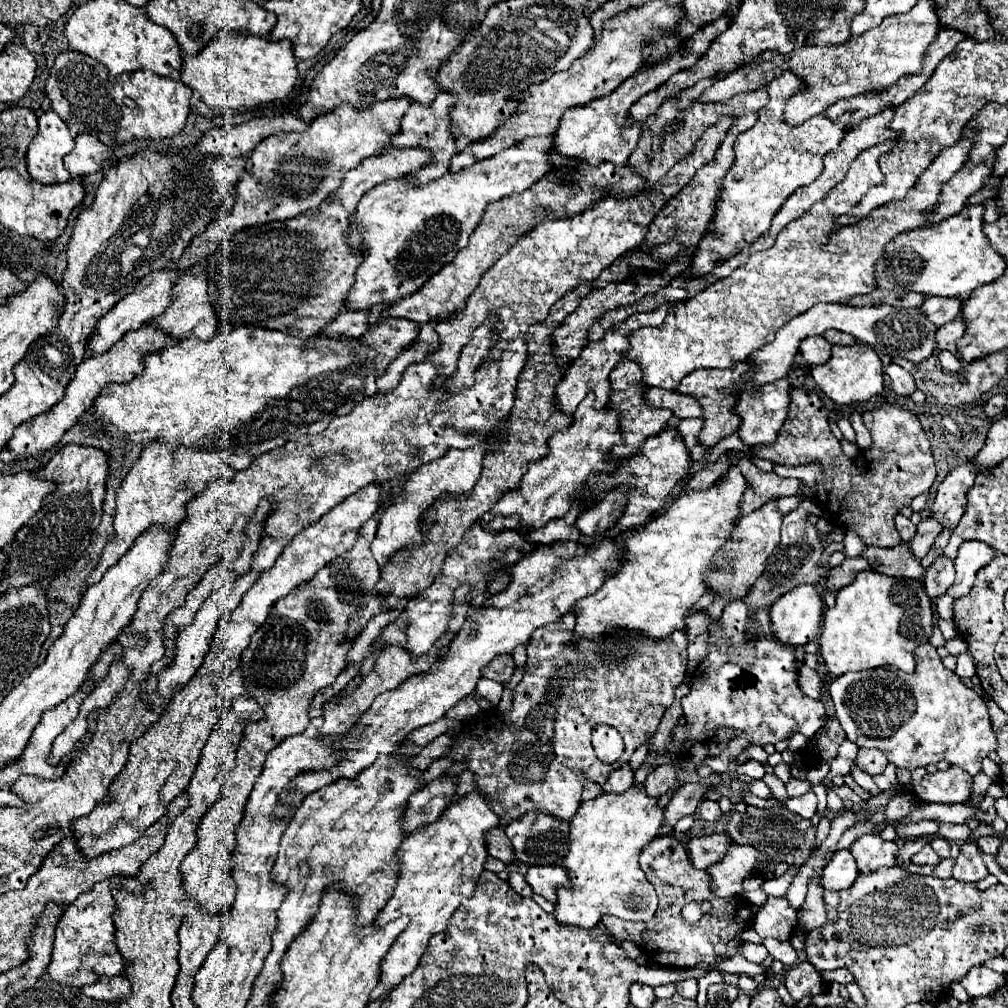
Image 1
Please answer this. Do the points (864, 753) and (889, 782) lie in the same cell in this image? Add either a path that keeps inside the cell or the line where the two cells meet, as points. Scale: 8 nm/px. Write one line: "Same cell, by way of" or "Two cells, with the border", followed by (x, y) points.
Two cells, with the border (873, 777), (874, 775), (882, 774), (883, 770), (885, 770), (888, 763)

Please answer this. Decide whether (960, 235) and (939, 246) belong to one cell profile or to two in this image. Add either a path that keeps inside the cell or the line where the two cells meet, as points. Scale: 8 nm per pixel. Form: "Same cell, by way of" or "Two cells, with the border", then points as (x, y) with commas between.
Same cell, by way of (950, 239)

